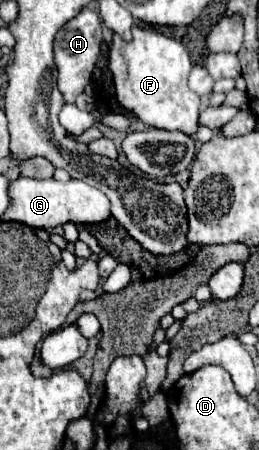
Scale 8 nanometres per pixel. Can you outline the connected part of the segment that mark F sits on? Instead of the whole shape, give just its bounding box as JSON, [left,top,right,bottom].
[108,24,200,137]

